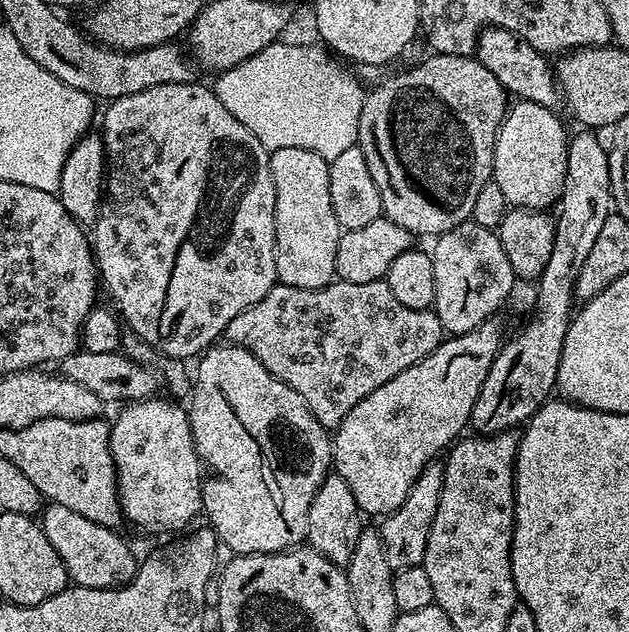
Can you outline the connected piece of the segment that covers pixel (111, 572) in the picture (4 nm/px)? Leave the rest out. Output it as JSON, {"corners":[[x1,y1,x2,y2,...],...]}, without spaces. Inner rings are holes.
{"corners":[[47,503,40,513,40,523,48,542,52,542,52,550,60,554,60,558,66,567,67,577,79,588,120,588,128,583,138,573,139,561,134,560,134,552,117,536,114,528,106,528,98,525,83,514,73,513,65,506]]}

